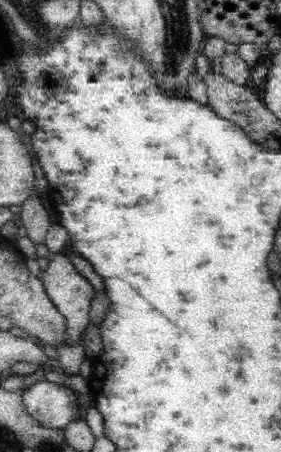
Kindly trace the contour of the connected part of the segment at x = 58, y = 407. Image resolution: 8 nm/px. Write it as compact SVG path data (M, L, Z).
M46 379L21 392L26 411L48 429L63 429L72 422L74 399L66 387Z

